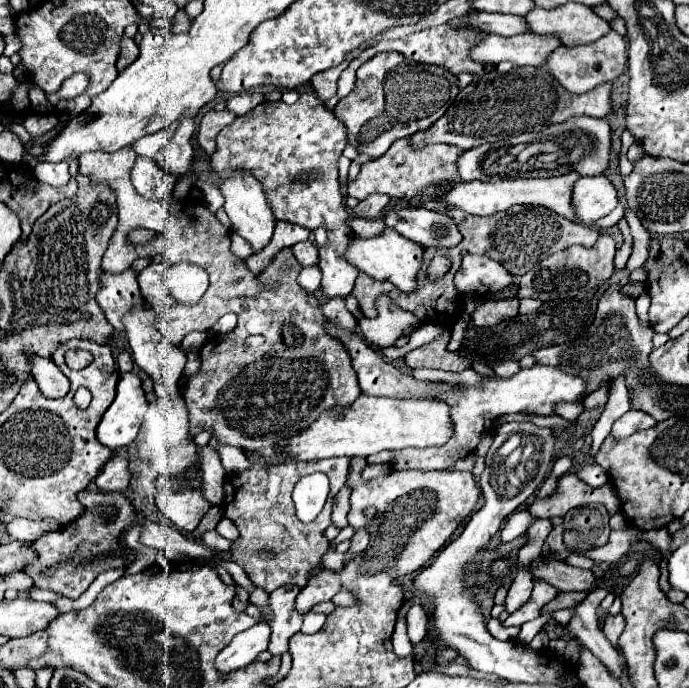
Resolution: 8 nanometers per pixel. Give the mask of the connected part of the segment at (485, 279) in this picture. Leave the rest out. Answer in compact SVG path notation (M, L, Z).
M462 254L462 266L454 276L456 288L460 294L474 294L484 296L498 290L508 288L516 282L516 278L498 262L488 256L476 254Z

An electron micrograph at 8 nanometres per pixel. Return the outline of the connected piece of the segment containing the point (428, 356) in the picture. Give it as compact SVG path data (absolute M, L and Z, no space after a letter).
M444 332L440 338L436 338L430 344L424 344L412 352L404 354L404 362L410 368L436 368L436 370L450 370L450 372L462 372L470 368L470 362L462 358L460 354L448 352L450 332Z

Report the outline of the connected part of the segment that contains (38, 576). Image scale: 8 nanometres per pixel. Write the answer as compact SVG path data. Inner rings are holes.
M85 489L77 494L77 498L87 507L88 514L32 542L30 548L34 552L34 560L24 568L24 572L34 580L36 588L52 590L70 600L80 598L80 594L88 590L88 586L94 582L94 578L100 572L124 564L126 558L122 552L124 546L120 538L126 526L132 526L138 520L138 514L134 512L132 502L122 492L91 492ZM96 506L111 506L117 509L112 524L104 524L103 516L95 514Z

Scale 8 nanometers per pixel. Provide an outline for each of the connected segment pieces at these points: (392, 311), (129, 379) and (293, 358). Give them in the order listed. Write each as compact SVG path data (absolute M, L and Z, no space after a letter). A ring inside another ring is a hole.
M386 294L376 300L378 316L376 318L362 318L358 326L364 334L365 340L377 347L393 346L402 334L410 334L416 330L414 314L402 310L396 302L392 302Z
M132 372L122 374L116 398L96 428L100 444L108 446L110 450L130 444L138 436L146 406L148 402L144 398L142 380ZM122 434L134 434L134 438L122 438Z
M130 148L116 150L112 154L88 152L78 158L82 174L88 174L94 182L106 182L108 186L112 186L116 190L116 196L118 196L118 228L110 238L108 250L102 258L102 268L106 272L118 274L118 272L130 268L138 258L153 257L158 254L164 256L164 261L152 262L139 272L137 281L142 298L148 298L156 310L156 328L172 344L180 344L182 338L192 330L200 330L200 332L210 330L218 322L218 318L226 313L234 312L238 316L238 326L230 334L212 336L200 348L200 352L198 352L200 354L200 370L188 378L186 388L184 388L184 398L188 404L190 424L194 426L194 430L202 432L204 428L208 428L210 434L222 446L240 446L246 450L254 450L254 452L260 452L260 456L264 456L266 460L270 460L272 454L276 454L274 452L276 442L286 440L286 438L298 434L300 430L308 428L324 410L346 408L362 394L362 390L358 386L356 372L350 364L350 356L348 356L346 348L324 330L326 318L320 312L320 308L314 308L308 304L308 300L306 300L308 292L304 288L300 288L296 282L296 276L302 268L296 262L296 258L292 256L290 248L284 248L282 252L278 252L272 266L268 266L262 276L254 276L244 266L244 260L236 258L230 252L230 230L224 228L218 222L218 218L204 204L190 206L190 204L182 204L174 198L170 202L156 202L156 200L146 200L140 194L136 194L136 190L130 182L130 170L132 170L134 160L136 160L136 154ZM136 228L152 230L158 236L152 238L150 242L146 242L144 246L132 246L132 244L128 244L128 234ZM182 262L198 264L210 276L208 290L193 306L176 302L166 286L166 276L168 276L170 266L176 266ZM266 282L278 282L280 288L274 292L260 290L258 286L266 284Z

